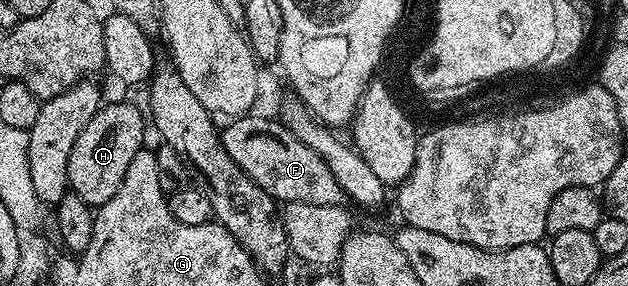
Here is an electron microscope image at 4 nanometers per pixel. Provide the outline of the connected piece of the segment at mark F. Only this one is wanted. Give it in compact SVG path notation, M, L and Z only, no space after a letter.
M237 116L229 127L220 131L223 148L278 203L302 202L303 204L323 204L339 206L346 201L346 196L335 184L335 176L327 168L327 164L307 144L303 144L279 120L273 122L269 118L253 118L254 116Z

